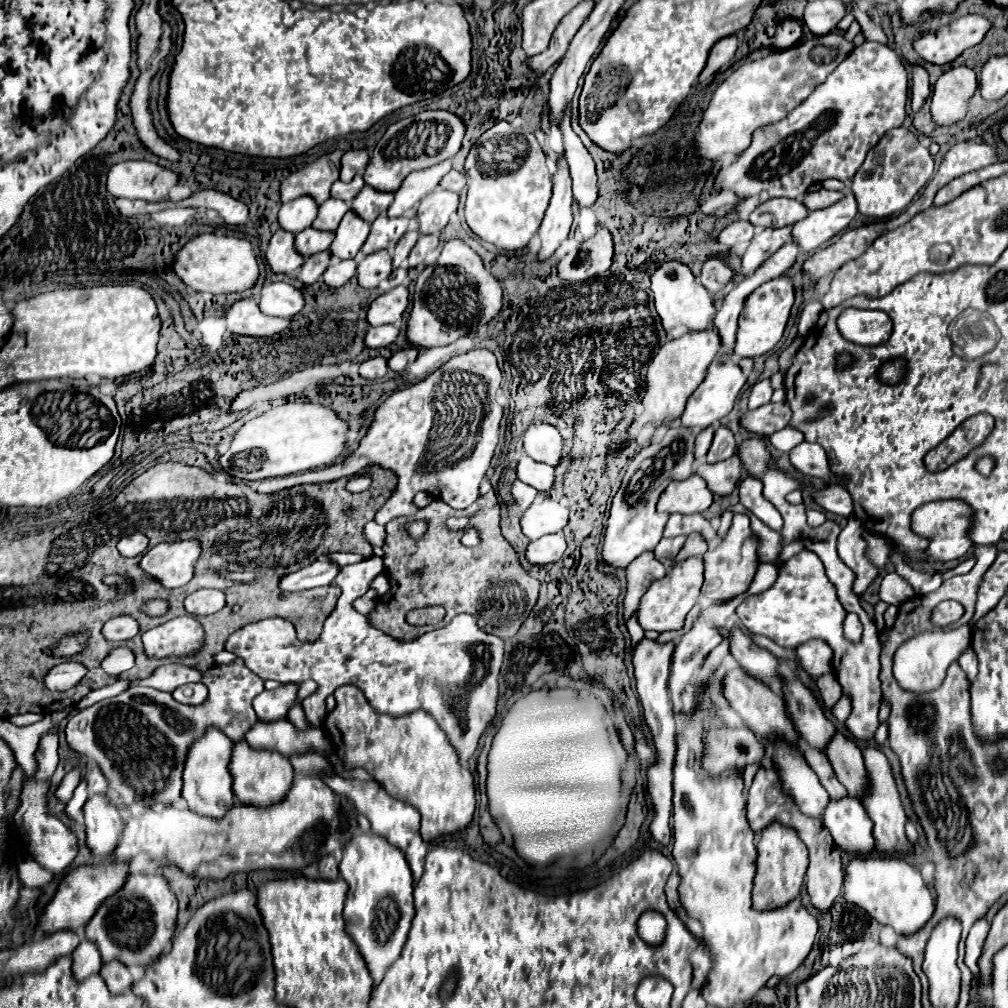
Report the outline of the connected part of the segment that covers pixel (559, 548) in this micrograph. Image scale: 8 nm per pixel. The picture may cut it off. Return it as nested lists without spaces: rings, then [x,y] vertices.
[[[554,533],[554,535],[544,535],[540,537],[538,541],[530,541],[528,547],[526,547],[526,557],[532,561],[532,563],[540,563],[540,565],[546,565],[546,563],[554,563],[562,557],[566,549],[566,541],[562,537],[562,533]]]

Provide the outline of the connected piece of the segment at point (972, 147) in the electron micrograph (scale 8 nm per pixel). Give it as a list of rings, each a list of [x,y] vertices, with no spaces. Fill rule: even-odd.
[[[966,141],[966,143],[958,143],[954,145],[946,157],[940,163],[940,169],[936,171],[936,175],[930,179],[930,185],[926,185],[926,189],[922,191],[922,195],[918,197],[916,203],[912,203],[908,207],[906,213],[898,215],[894,221],[896,223],[904,223],[908,217],[912,217],[916,211],[926,209],[932,205],[932,199],[936,195],[936,191],[940,187],[944,187],[946,183],[950,183],[952,179],[966,175],[970,171],[978,171],[982,167],[988,167],[992,163],[998,161],[998,151],[992,145],[986,143],[974,143],[974,141]]]

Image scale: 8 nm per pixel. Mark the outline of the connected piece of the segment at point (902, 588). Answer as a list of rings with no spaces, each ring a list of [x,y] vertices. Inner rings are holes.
[[[886,575],[882,579],[880,599],[884,603],[888,603],[888,605],[902,605],[910,597],[914,597],[914,589],[904,577],[900,577],[900,575]]]

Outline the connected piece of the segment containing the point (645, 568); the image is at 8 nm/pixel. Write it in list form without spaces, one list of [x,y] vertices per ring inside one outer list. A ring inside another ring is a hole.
[[[648,551],[648,553],[640,555],[636,561],[632,561],[632,565],[626,569],[624,621],[628,621],[634,615],[636,607],[640,603],[640,597],[648,591],[652,581],[664,577],[664,573],[666,573],[666,567],[654,559],[652,551]]]

